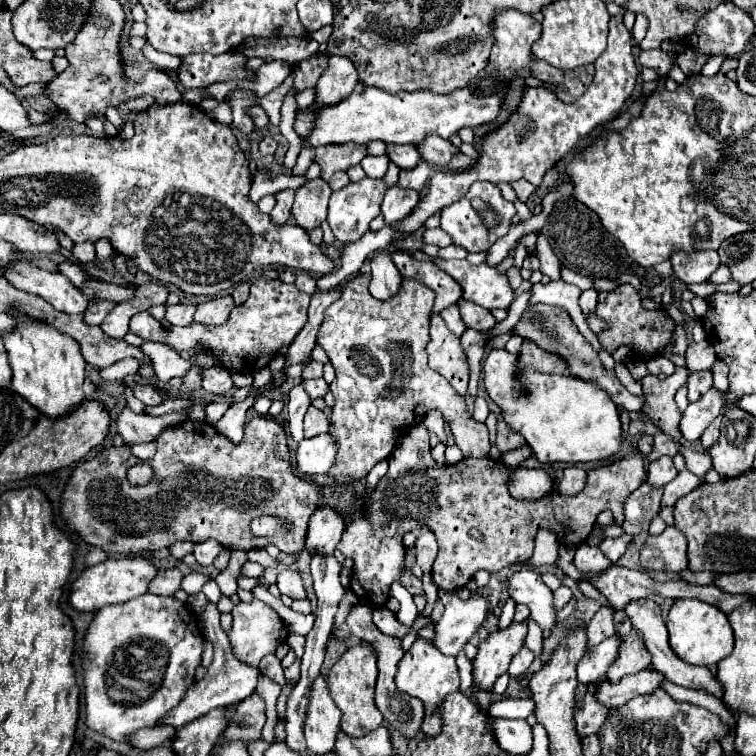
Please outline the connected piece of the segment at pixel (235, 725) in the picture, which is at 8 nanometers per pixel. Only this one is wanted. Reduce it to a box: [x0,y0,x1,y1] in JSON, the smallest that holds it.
[221,693,265,747]

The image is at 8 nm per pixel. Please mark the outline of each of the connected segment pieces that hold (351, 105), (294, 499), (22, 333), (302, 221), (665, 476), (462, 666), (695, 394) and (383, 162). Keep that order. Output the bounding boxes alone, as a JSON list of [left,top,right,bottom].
[[309,11,541,145],[61,417,323,553],[1,311,85,417],[291,177,331,231],[647,457,677,487],[457,653,475,701],[687,369,713,401],[361,155,389,179]]

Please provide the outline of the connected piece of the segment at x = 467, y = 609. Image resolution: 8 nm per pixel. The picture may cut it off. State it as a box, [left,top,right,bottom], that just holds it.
[433,589,491,657]

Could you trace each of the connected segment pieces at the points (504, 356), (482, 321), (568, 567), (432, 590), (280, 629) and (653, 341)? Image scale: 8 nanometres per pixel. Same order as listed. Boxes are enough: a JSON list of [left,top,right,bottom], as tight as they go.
[[483,349,621,463],[457,301,497,333],[555,545,583,579],[418,573,438,617],[229,601,287,665],[597,283,675,359]]

